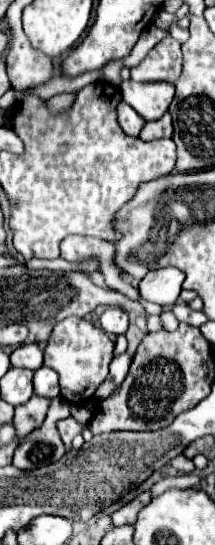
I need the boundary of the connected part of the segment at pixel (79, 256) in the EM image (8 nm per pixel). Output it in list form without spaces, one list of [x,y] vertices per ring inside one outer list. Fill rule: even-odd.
[[[69,235],[61,243],[61,251],[63,251],[63,257],[71,263],[97,257],[99,271],[105,275],[107,287],[123,293],[132,300],[139,299],[138,290],[125,283],[119,269],[113,265],[113,245],[109,241],[95,239],[95,237],[83,237],[83,235]]]

